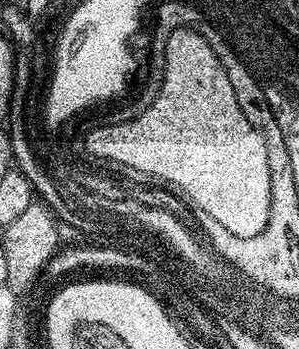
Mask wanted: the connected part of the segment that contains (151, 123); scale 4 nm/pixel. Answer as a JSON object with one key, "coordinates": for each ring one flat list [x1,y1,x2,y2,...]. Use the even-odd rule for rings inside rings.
{"coordinates":[[179,27,175,32,169,34,166,44,161,49,161,56,163,56,163,85,160,86,155,101,144,112,139,112,136,116,129,117,128,120,116,119,114,123,117,132,113,132,109,136,111,140,91,140,92,153,99,153,101,157,115,156,124,162,133,162,135,170,144,171,148,178,155,179,156,176,159,180,168,180,173,187,180,188,196,204,199,212,212,215,217,222,221,222,221,225,229,230,229,234,237,234,241,238,253,238,253,234,261,234,261,230,265,230,265,222,269,222,273,218,271,164,265,158,265,138,253,127,249,118,245,118,245,114,241,114,241,106,237,106,237,98,233,95,233,86,229,86,229,74,225,74,217,54,214,53,212,46,201,33,189,27]]}

